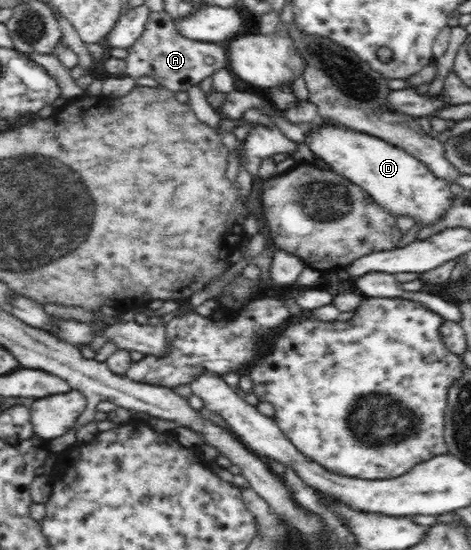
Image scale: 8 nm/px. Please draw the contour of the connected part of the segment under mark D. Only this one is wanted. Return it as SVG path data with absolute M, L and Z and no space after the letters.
M335 124L334 127L323 126L305 138L305 145L309 146L315 157L323 159L343 178L358 185L396 218L410 215L415 223L431 225L439 221L451 203L455 202L447 180L439 179L407 151L378 137Z

